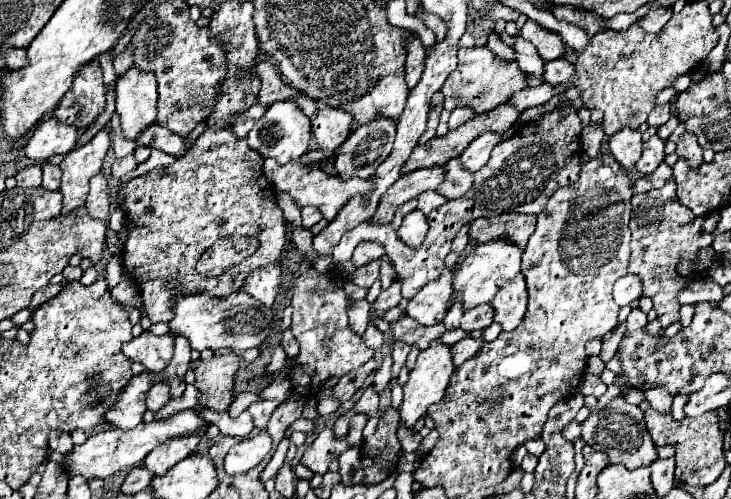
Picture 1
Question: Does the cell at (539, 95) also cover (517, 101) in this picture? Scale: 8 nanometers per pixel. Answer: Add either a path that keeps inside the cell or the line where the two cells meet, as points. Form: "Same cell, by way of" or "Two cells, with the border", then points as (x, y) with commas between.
Same cell, by way of (531, 99)

